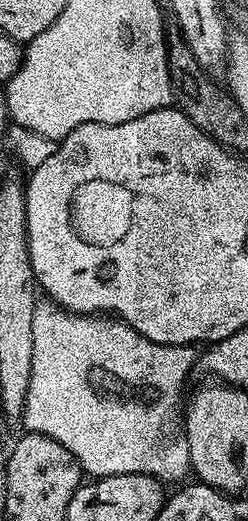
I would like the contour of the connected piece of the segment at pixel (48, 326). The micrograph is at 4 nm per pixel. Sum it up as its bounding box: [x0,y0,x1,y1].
[22,300,198,484]

